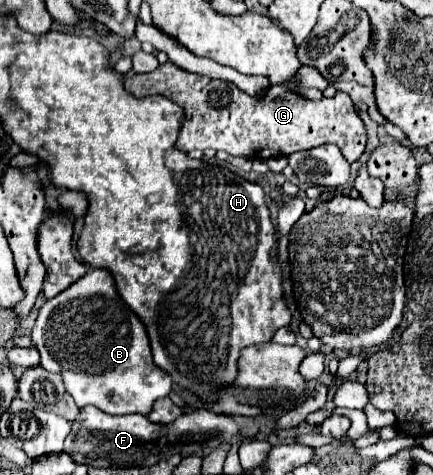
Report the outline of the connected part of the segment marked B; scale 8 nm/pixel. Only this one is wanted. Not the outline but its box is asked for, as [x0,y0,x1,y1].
[33,269,171,415]

